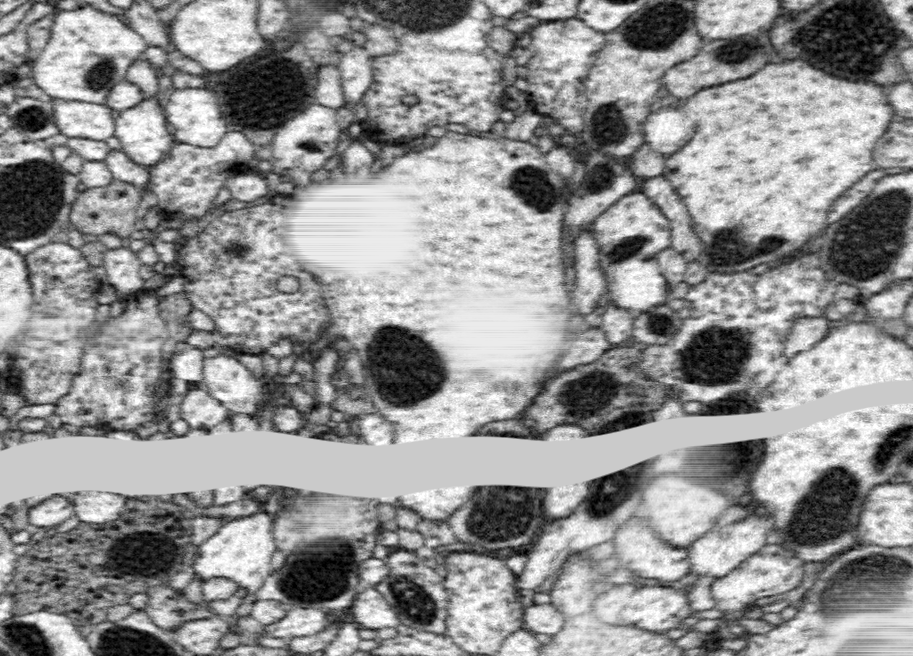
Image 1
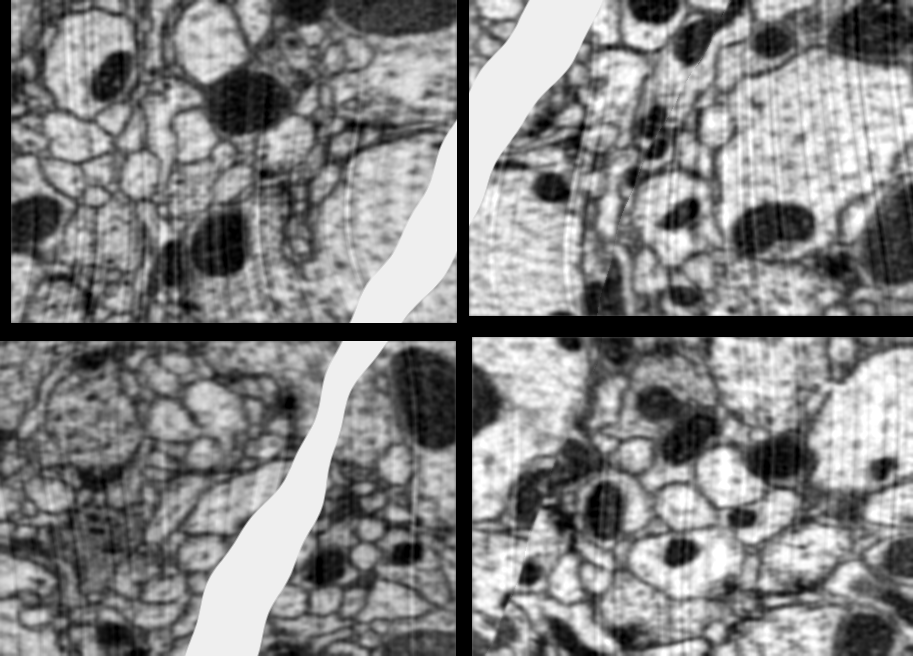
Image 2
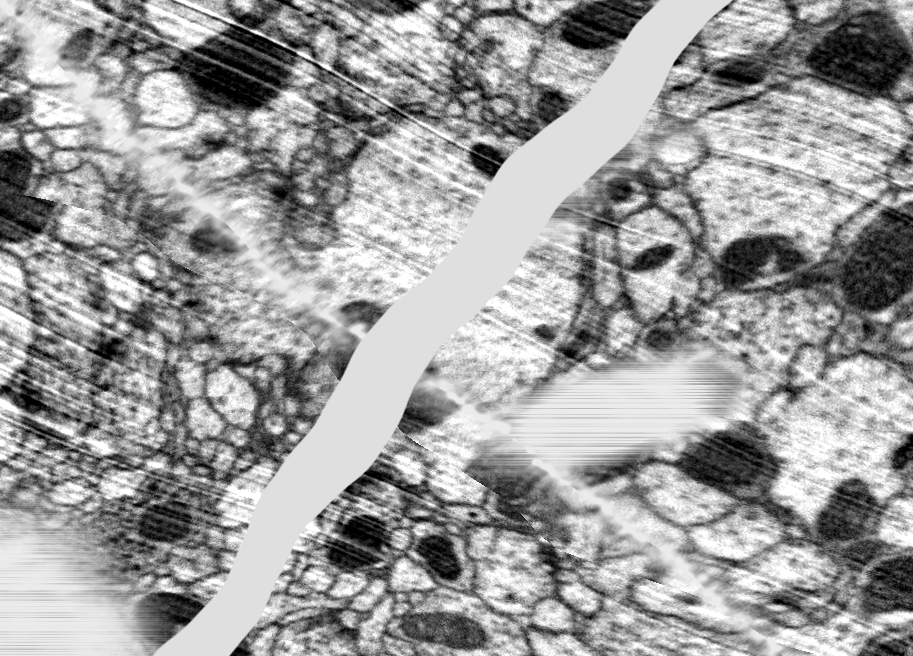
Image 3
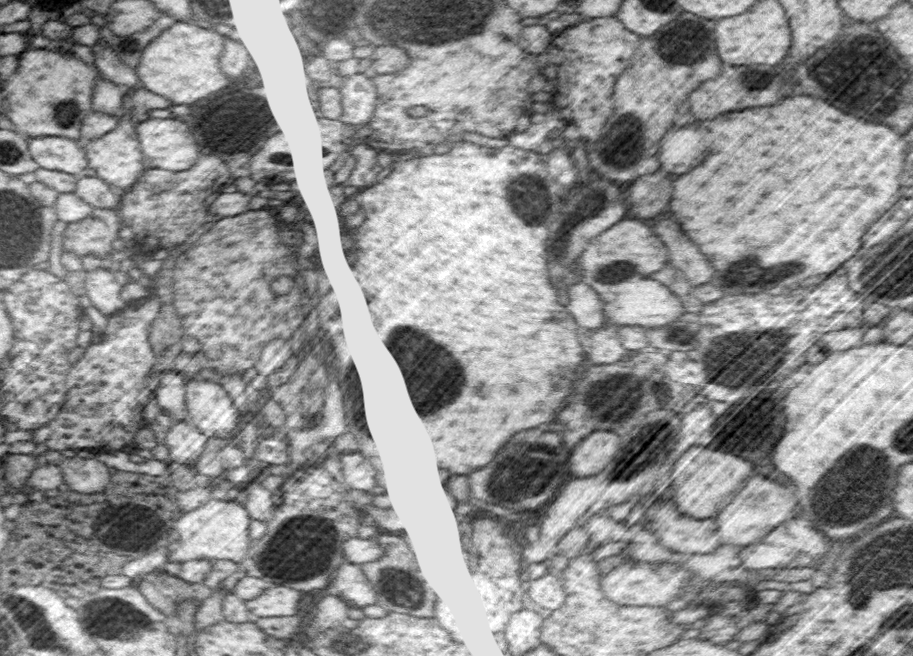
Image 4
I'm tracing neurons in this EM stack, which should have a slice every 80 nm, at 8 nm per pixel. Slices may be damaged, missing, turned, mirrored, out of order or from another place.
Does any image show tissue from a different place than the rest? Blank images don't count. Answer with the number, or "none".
none

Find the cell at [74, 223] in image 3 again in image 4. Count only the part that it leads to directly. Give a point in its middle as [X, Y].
[94, 236]

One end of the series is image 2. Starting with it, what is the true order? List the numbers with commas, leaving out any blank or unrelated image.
2, 3, 1, 4

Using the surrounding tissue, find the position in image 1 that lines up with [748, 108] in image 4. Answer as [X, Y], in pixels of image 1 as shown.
[727, 85]

